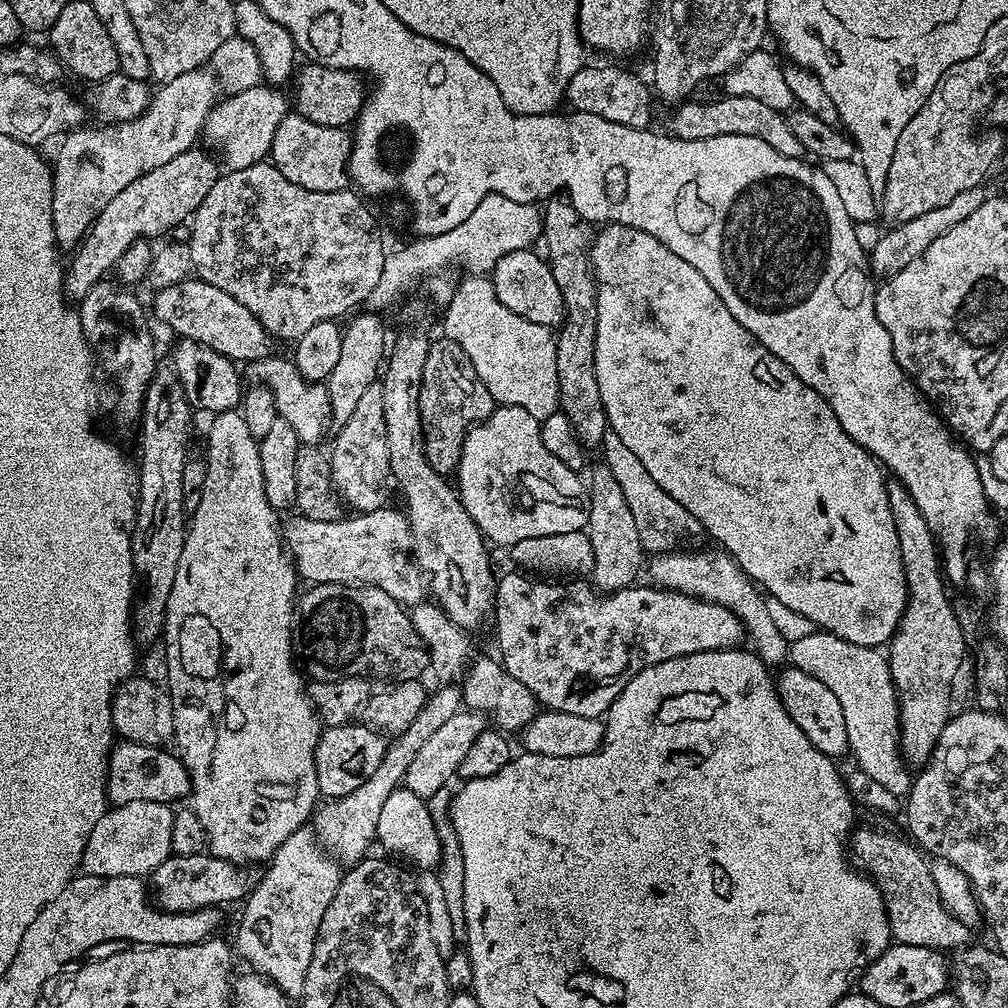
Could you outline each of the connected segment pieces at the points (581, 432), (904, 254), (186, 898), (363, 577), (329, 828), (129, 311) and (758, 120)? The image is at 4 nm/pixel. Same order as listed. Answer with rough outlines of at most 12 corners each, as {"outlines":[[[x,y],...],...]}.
{"outlines":[[[543,205],[542,244],[565,302],[558,408],[592,450],[609,435],[596,373],[593,225]],[[983,187],[946,206],[893,223],[870,248],[871,275],[887,278],[914,262],[946,230],[970,218]],[[173,854],[152,872],[166,912],[243,901],[254,876],[211,854]],[[399,507],[293,515],[299,579],[368,584],[405,606],[426,580]],[[440,686],[415,722],[389,743],[358,790],[329,799],[310,821],[341,865],[360,863],[378,814],[401,787],[414,754],[464,707]],[[105,278],[78,311],[135,425],[158,357],[139,298]],[[721,94],[681,103],[677,140],[738,134],[786,158],[805,155],[787,115],[758,98]]]}

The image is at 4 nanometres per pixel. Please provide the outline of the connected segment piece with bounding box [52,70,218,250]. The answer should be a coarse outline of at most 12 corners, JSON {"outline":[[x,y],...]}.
{"outline":[[215,75],[160,84],[138,118],[59,141],[52,221],[75,249],[110,198],[201,139]]}

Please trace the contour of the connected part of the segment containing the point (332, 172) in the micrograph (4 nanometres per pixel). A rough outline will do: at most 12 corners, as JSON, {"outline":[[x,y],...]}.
{"outline":[[289,112],[269,157],[316,193],[349,185],[351,133]]}

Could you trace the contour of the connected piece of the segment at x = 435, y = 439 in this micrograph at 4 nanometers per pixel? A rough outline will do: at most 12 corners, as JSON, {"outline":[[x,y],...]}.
{"outline":[[429,343],[422,434],[452,474],[494,401],[462,346]]}

